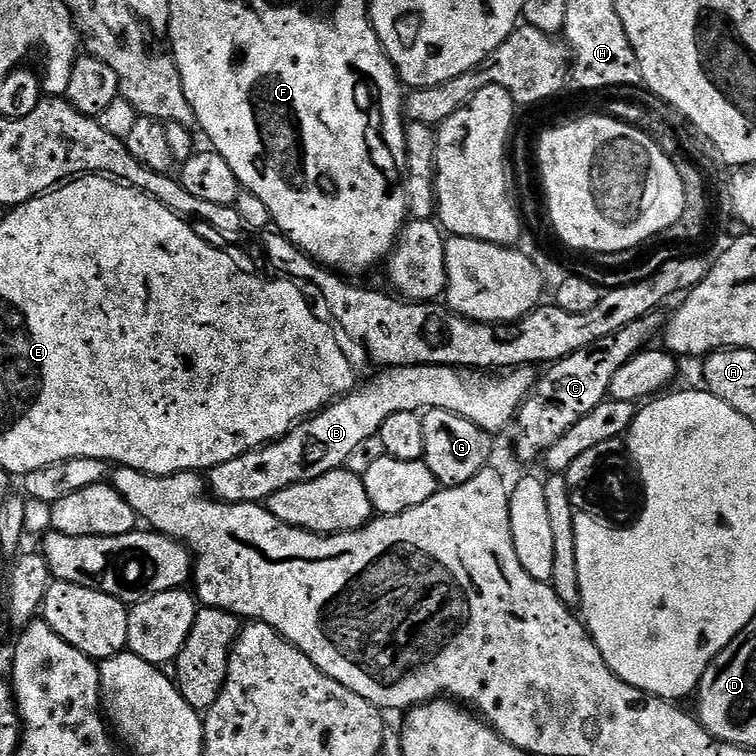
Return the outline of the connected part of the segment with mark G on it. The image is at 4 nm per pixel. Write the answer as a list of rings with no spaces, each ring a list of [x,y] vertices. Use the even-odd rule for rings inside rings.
[[[430,408],[423,413],[426,430],[426,450],[423,461],[430,466],[437,485],[452,487],[470,482],[483,468],[489,467],[493,437],[474,422],[454,414],[450,410]]]

